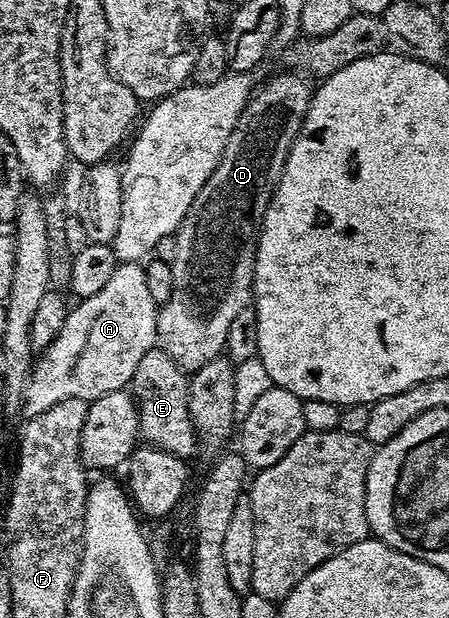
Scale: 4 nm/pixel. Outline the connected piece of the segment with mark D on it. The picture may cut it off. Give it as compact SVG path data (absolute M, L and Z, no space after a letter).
M297 71L277 73L250 97L227 147L207 183L195 195L183 223L176 231L175 259L171 262L174 287L170 298L157 310L157 345L189 375L226 352L227 333L235 315L251 305L253 299L253 264L257 254L257 234L261 220L283 175L285 160L297 133L303 127L307 107L313 98L314 82Z

